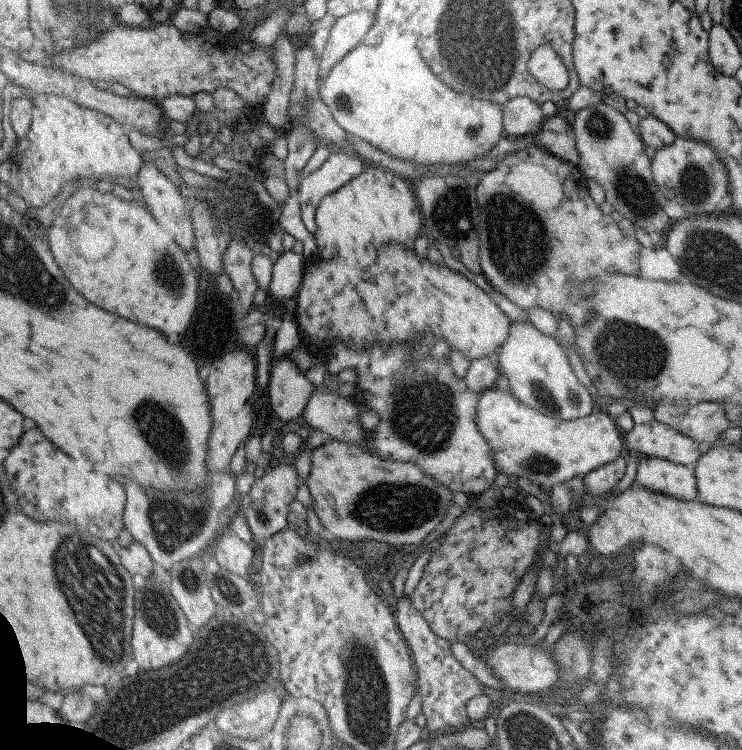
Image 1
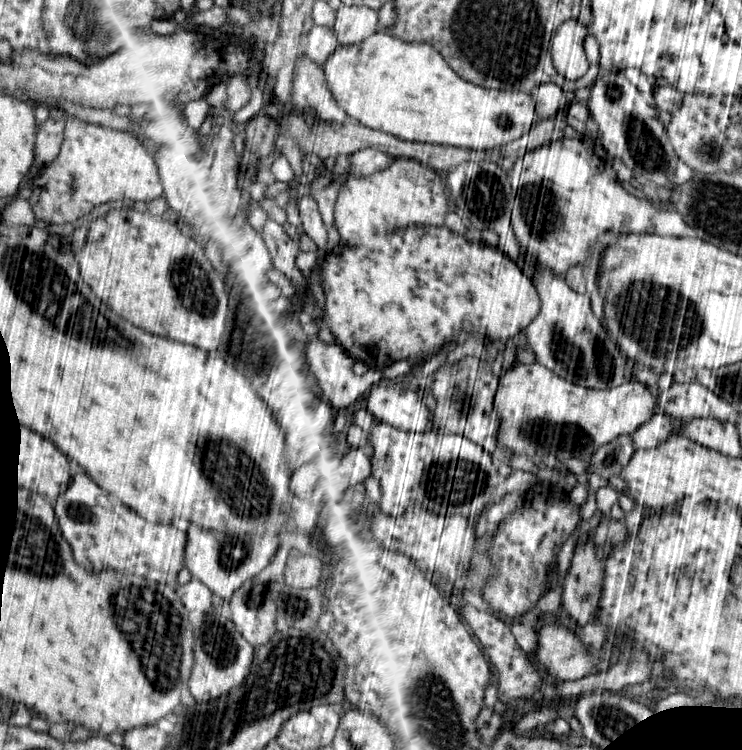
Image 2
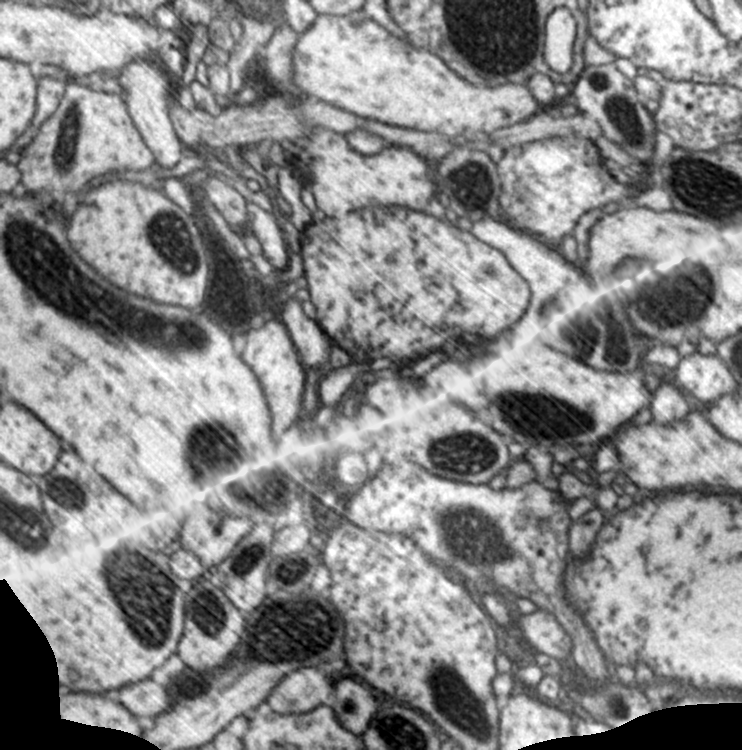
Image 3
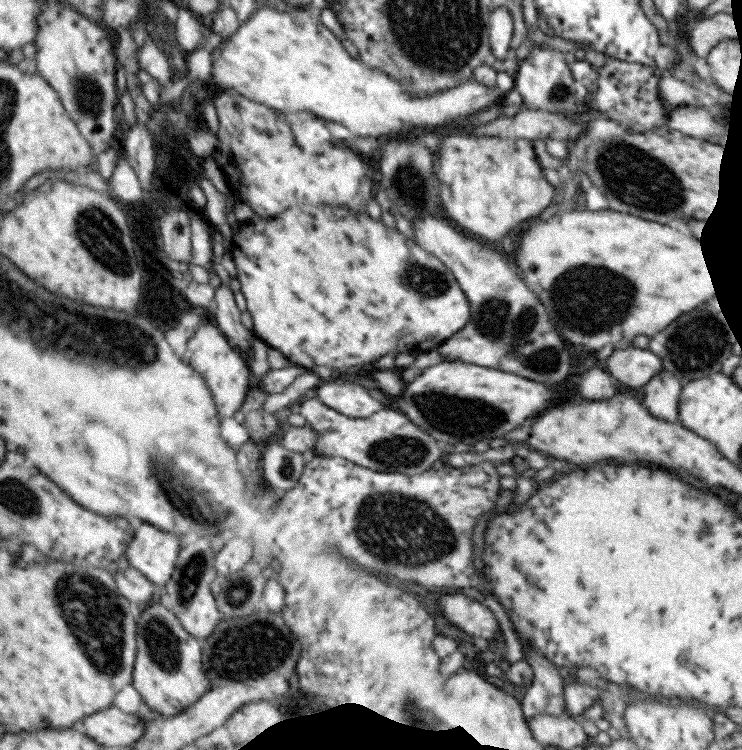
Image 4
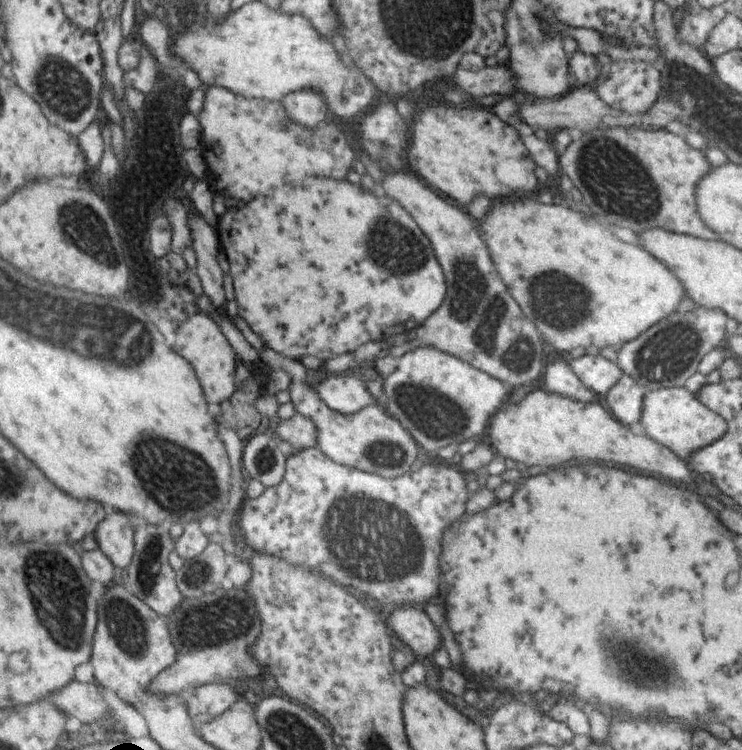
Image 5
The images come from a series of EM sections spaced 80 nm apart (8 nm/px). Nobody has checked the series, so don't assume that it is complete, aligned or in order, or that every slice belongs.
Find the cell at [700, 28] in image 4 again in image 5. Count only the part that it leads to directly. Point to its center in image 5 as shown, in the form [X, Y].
[731, 34]

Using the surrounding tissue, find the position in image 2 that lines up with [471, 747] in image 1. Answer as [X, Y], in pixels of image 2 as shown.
[547, 737]

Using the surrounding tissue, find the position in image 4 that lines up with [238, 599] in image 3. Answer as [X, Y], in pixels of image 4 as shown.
[188, 618]

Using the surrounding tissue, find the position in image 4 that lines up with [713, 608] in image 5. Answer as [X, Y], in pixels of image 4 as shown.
[738, 598]

